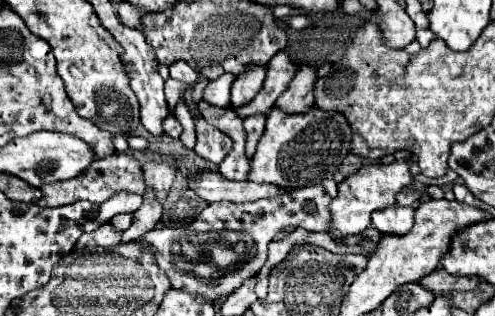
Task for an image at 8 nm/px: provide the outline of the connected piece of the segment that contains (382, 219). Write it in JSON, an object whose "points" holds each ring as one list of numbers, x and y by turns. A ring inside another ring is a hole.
{"points":[[388,207,378,213,372,213,372,225,380,233,392,233,392,235,404,235,412,229,414,221,414,209,412,207]]}

